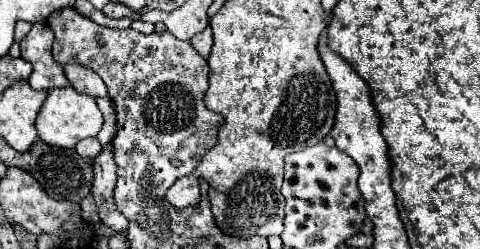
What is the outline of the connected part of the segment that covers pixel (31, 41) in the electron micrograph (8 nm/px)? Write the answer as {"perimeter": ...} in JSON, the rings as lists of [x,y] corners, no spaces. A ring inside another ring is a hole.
{"perimeter":[[[34,23],[30,33],[20,41],[22,59],[32,63],[34,67],[28,79],[32,89],[50,91],[54,87],[70,85],[70,81],[64,75],[62,65],[52,59],[52,41],[54,41],[54,35],[48,23]]]}

